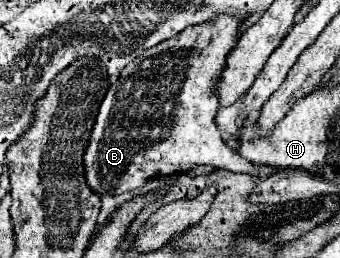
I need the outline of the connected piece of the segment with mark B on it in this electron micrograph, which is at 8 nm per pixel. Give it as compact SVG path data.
M219 16L211 24L185 28L123 68L99 106L91 146L83 156L87 184L95 194L121 196L143 188L155 178L187 174L199 166L249 174L259 174L265 168L231 152L213 124L219 108L215 88L239 30L241 22L235 16Z

